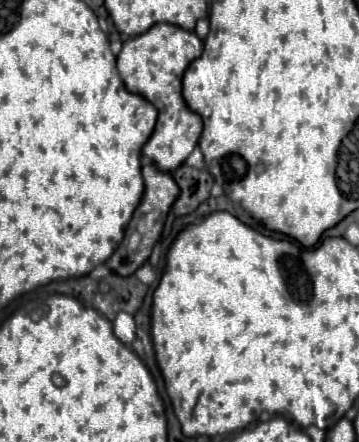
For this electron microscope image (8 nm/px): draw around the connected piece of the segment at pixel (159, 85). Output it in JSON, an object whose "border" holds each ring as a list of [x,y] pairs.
{"border":[[[154,24],[148,32],[126,40],[116,60],[128,92],[146,98],[158,108],[158,124],[142,152],[152,158],[162,172],[176,170],[192,154],[200,140],[202,120],[186,106],[182,98],[182,74],[186,66],[202,54],[202,50],[204,44],[194,32],[174,24]]]}

